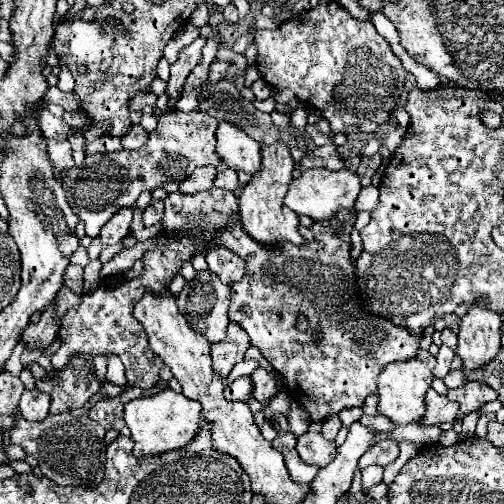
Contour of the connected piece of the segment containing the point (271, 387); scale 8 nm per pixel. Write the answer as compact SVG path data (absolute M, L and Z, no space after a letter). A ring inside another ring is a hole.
M256 369L250 377L252 377L252 383L254 383L254 393L252 393L254 399L266 401L266 399L272 399L278 393L276 379L272 375L268 375L266 369Z

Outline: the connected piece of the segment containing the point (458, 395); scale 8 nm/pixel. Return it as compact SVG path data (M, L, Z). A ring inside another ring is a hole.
M466 381L462 387L448 389L448 395L446 397L452 399L452 401L458 401L460 403L460 411L466 415L470 411L480 409L484 403L494 401L498 397L498 393L492 387L488 387L486 383Z

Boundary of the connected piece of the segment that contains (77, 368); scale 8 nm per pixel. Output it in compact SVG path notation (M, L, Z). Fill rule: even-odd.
M76 355L72 361L56 371L48 371L44 379L36 381L36 389L52 397L50 413L64 413L74 407L84 407L86 401L102 391L104 383L96 377L94 365L84 357Z

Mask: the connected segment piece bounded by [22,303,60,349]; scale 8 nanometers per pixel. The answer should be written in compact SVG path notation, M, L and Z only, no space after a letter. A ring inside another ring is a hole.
M52 303L42 311L38 323L30 323L28 329L24 329L22 339L28 343L30 349L48 347L54 341L58 327L60 327L60 323L58 323L58 317L56 317L56 307Z

